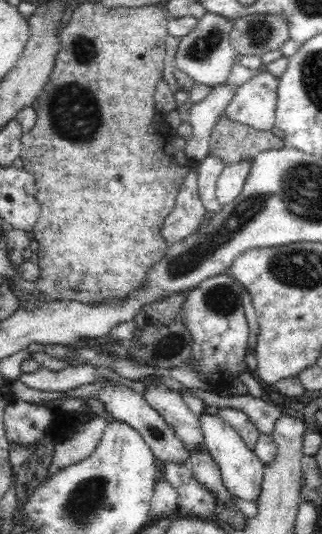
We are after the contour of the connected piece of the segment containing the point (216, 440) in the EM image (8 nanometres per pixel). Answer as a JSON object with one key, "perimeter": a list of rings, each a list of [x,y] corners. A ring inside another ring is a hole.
{"perimeter":[[[200,413],[198,419],[200,419],[200,427],[204,431],[204,443],[208,447],[208,453],[218,463],[218,467],[222,471],[222,483],[228,489],[228,493],[232,497],[240,497],[244,501],[256,501],[260,497],[260,493],[262,493],[262,477],[264,477],[266,465],[244,443],[240,433],[234,427],[230,427],[226,421],[222,421],[220,415],[216,415],[216,413],[214,415]]]}

